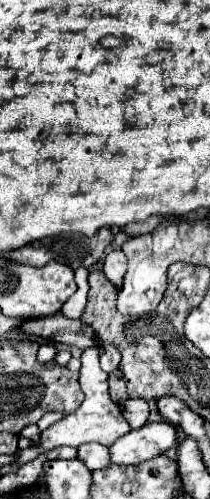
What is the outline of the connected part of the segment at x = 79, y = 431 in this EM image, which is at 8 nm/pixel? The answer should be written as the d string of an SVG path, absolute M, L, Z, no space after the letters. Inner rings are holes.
M95 346L83 350L81 364L83 366L81 366L79 382L81 382L81 388L85 392L85 402L71 416L65 416L65 418L57 420L55 424L51 424L47 430L43 430L39 448L27 448L27 462L33 460L33 458L37 458L39 454L51 450L51 448L57 448L57 446L79 448L85 442L99 442L103 446L111 446L119 436L123 436L123 434L127 434L131 430L129 424L127 424L127 420L121 414L119 404L111 402L111 398L109 398L109 392L107 392L107 374L99 366L99 352L97 352Z

